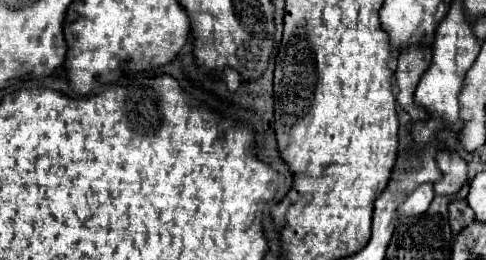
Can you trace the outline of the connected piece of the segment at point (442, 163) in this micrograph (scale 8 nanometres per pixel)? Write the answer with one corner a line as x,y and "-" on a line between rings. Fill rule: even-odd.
438,152
438,166
444,178
434,184
436,196
454,196
468,182
468,162
456,152

